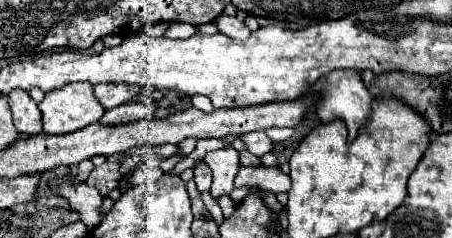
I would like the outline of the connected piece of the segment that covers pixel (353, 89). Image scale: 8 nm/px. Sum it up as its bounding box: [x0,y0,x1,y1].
[305,70,373,140]

